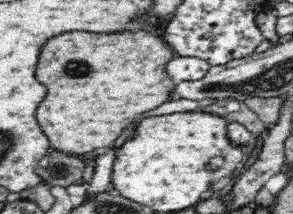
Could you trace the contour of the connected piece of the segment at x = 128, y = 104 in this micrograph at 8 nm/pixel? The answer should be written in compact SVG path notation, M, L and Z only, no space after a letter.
M125 31L111 35L95 33L63 33L47 41L41 51L37 77L47 87L47 97L37 109L37 121L56 150L76 156L109 147L137 113L155 109L169 99L175 83L165 73L165 65L175 57L173 48L147 31Z

